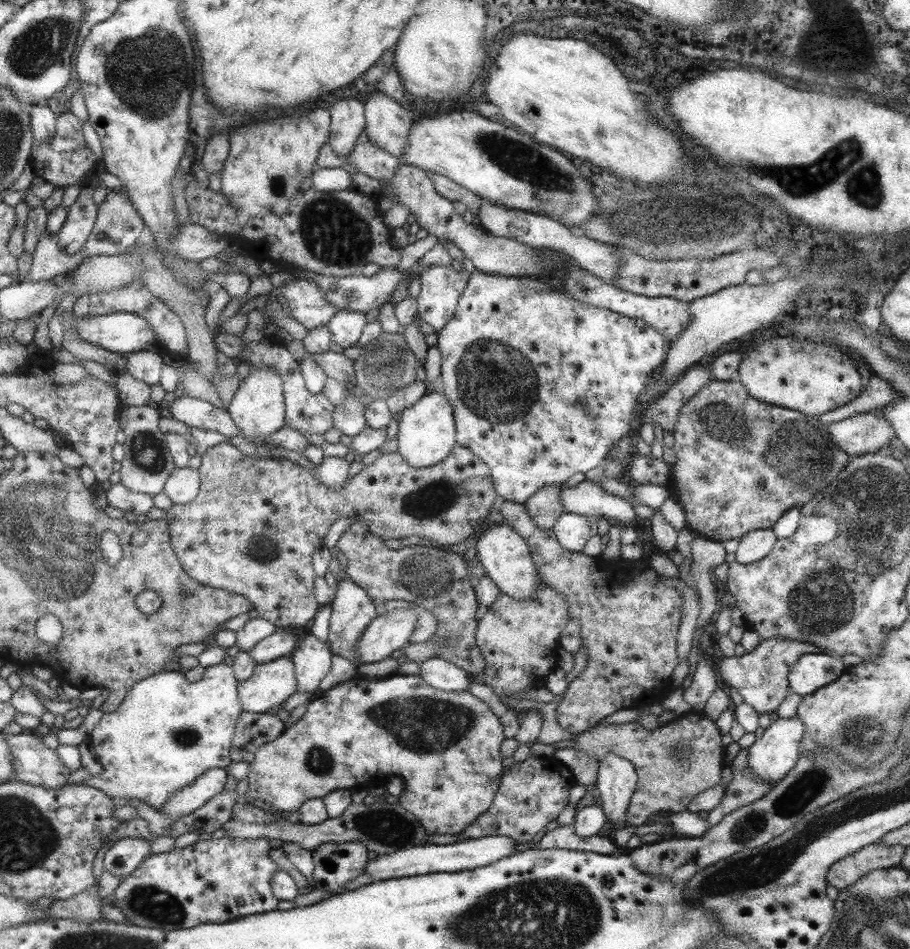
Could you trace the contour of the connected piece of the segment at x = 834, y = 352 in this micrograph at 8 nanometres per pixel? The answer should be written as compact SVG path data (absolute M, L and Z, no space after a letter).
M795 335L771 337L758 345L753 345L743 353L745 358L740 363L738 380L754 397L768 404L798 409L800 412L814 417L852 402L857 396L860 396L863 388L868 384L868 382L862 382L862 377L849 353L820 339L802 339Z

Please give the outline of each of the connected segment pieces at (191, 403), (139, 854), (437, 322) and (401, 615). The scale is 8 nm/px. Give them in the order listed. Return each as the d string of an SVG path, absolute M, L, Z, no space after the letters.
M184 394L169 405L172 418L188 427L220 432L229 437L243 436L227 410L214 407L207 401Z
M124 836L103 853L104 868L116 876L130 876L140 861L151 854L151 850L148 839Z
M430 265L420 276L421 291L417 296L417 316L437 332L453 318L462 291L468 286L470 273L456 272L452 267Z
M402 609L390 614L379 614L357 640L358 661L360 664L373 664L389 658L395 650L404 648L410 642L414 627L417 627L415 609Z

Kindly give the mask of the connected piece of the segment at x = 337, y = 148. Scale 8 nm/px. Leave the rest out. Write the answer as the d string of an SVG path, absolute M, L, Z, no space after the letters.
M348 97L330 106L332 128L330 147L345 161L350 151L356 147L358 136L364 130L364 104L356 97Z

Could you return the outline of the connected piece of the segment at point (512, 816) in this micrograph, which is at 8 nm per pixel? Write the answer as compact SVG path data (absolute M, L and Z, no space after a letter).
M551 754L531 755L504 771L493 806L457 836L463 840L500 835L518 843L530 842L548 822L558 818L569 804L569 792L577 785L573 771Z

